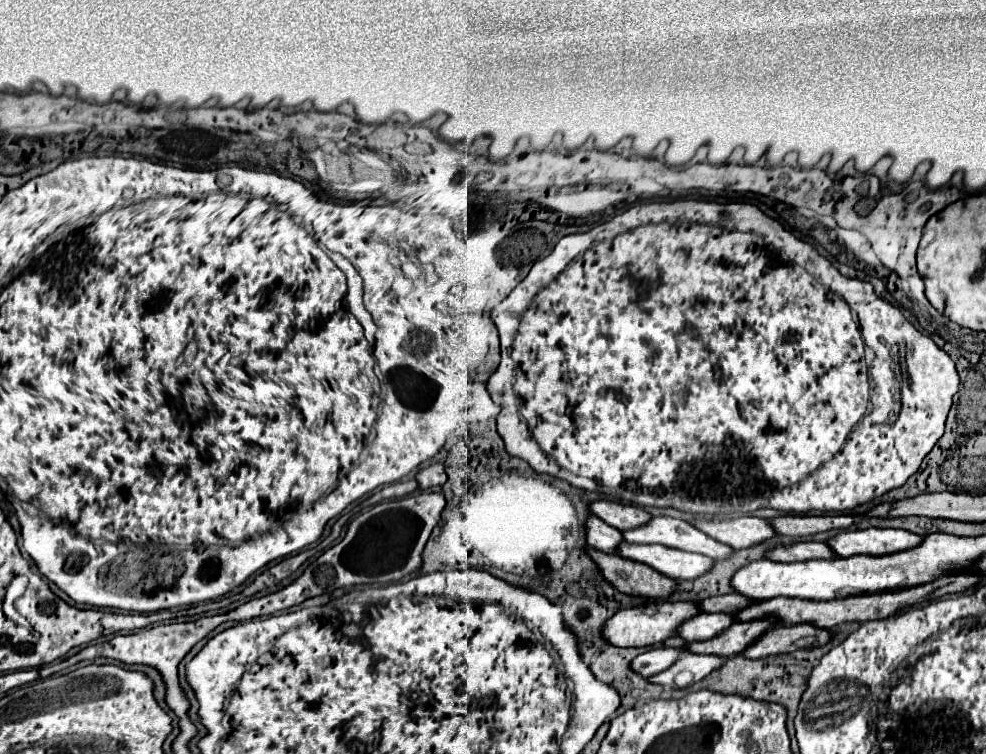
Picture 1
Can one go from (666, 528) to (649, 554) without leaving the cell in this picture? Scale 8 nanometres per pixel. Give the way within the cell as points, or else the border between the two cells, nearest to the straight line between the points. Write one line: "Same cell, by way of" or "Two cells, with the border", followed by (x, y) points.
Two cells, with the border (624, 540), (636, 544), (666, 545), (673, 549), (706, 555), (714, 560)

